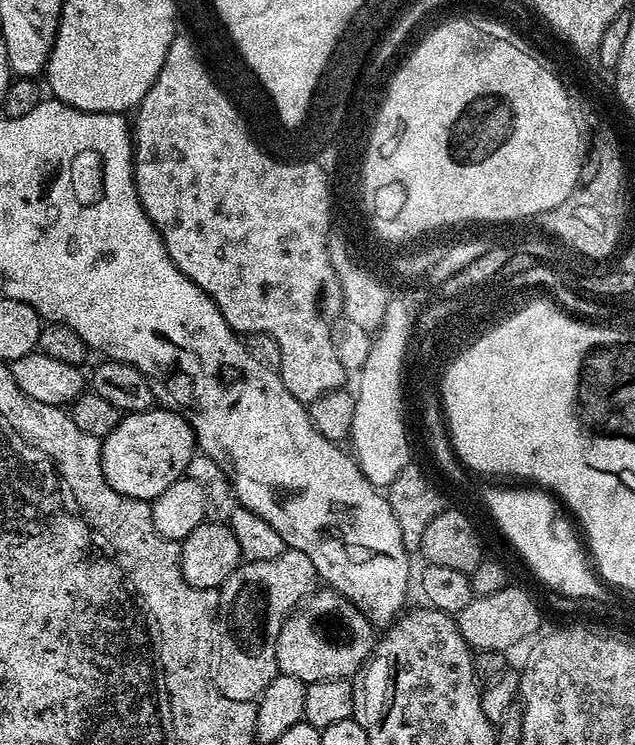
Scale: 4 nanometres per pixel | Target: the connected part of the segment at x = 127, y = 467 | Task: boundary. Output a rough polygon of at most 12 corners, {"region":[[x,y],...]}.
{"region":[[179,411],[121,415],[100,446],[106,482],[156,500],[187,473],[196,435]]}

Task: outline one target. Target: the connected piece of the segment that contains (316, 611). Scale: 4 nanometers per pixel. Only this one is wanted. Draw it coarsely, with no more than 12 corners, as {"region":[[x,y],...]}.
{"region":[[313,591],[285,619],[277,669],[307,685],[355,677],[371,622]]}

